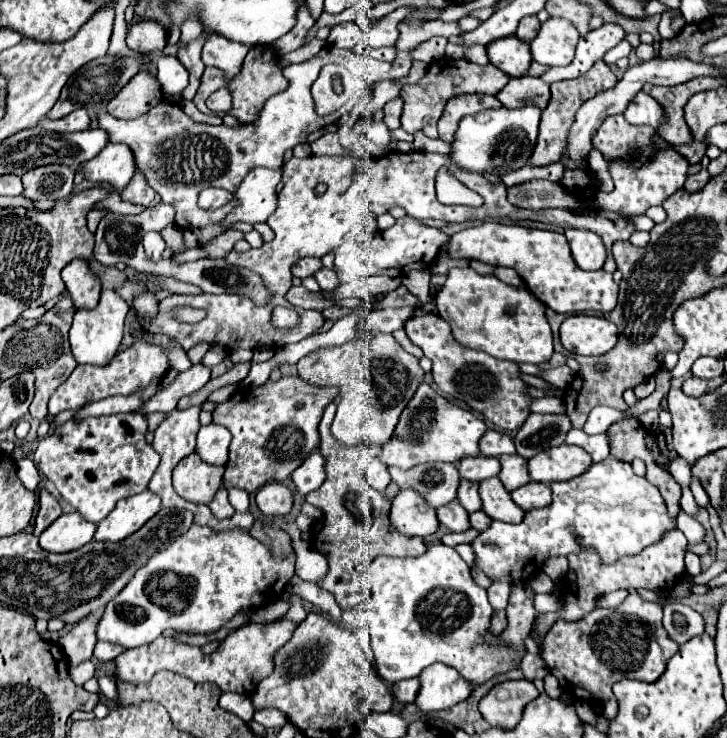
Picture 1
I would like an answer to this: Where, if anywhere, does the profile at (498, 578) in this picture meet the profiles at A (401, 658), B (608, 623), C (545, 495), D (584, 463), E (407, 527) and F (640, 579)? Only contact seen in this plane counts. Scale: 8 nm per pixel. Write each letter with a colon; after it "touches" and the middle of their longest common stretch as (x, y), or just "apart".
A: touches (489, 600)
B: apart
C: touches (548, 505)
D: touches (573, 478)
E: apart
F: touches (621, 556)

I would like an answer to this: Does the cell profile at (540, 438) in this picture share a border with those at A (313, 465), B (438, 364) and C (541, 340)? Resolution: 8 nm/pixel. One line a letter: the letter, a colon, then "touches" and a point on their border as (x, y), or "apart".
A: apart
B: touches (525, 421)
C: apart

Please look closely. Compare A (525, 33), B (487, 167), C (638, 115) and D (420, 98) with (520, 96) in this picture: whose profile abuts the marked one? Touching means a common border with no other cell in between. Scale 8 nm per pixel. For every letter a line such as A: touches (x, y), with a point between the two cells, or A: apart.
A: apart
B: touches (523, 106)
C: apart
D: touches (503, 87)

